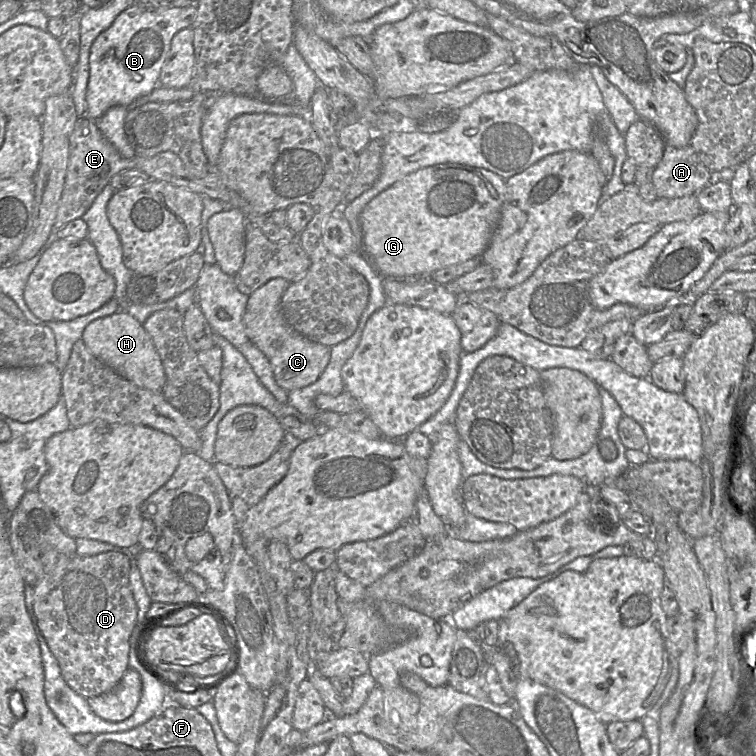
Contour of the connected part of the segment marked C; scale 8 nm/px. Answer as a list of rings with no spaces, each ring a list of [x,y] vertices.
[[[283,278],[269,280],[249,295],[243,315],[245,334],[267,357],[277,385],[287,392],[306,387],[317,381],[331,357],[330,347],[304,337],[284,319],[281,312],[281,297],[289,285],[290,282]]]

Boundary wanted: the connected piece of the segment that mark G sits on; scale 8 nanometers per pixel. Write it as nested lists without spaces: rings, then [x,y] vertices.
[[[444,163],[413,172],[373,198],[361,213],[362,253],[383,278],[430,276],[435,271],[481,258],[501,215],[506,180],[484,168]]]

